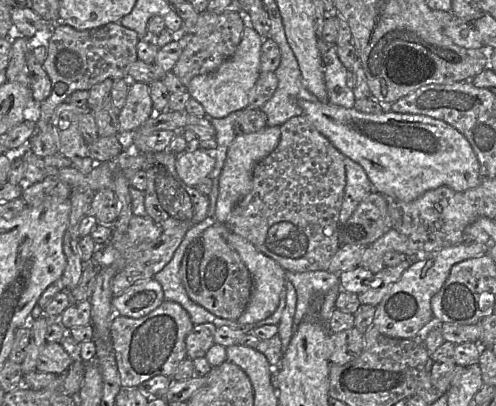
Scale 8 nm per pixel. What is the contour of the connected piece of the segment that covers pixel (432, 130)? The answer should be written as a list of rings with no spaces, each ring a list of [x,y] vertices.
[[[299,100],[298,105],[339,152],[363,167],[373,189],[384,196],[410,202],[440,186],[460,192],[479,184],[480,165],[473,148],[446,122],[417,114],[366,114],[329,102]]]

